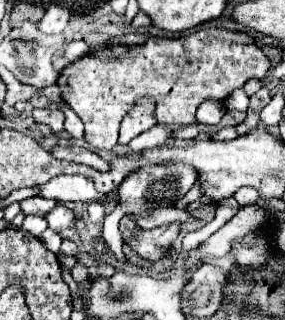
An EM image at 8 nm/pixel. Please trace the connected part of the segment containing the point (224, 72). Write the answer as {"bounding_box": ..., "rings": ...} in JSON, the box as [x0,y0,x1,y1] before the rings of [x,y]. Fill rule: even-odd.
{"bounding_box":[57,27,269,149],"rings":[[[207,27],[177,39],[151,37],[143,45],[107,45],[63,67],[57,85],[63,101],[81,117],[85,141],[95,149],[113,149],[123,115],[139,99],[155,99],[157,123],[183,127],[195,123],[195,111],[203,99],[223,101],[233,89],[243,87],[247,79],[257,77],[263,81],[269,67],[269,59],[247,33]]]}

